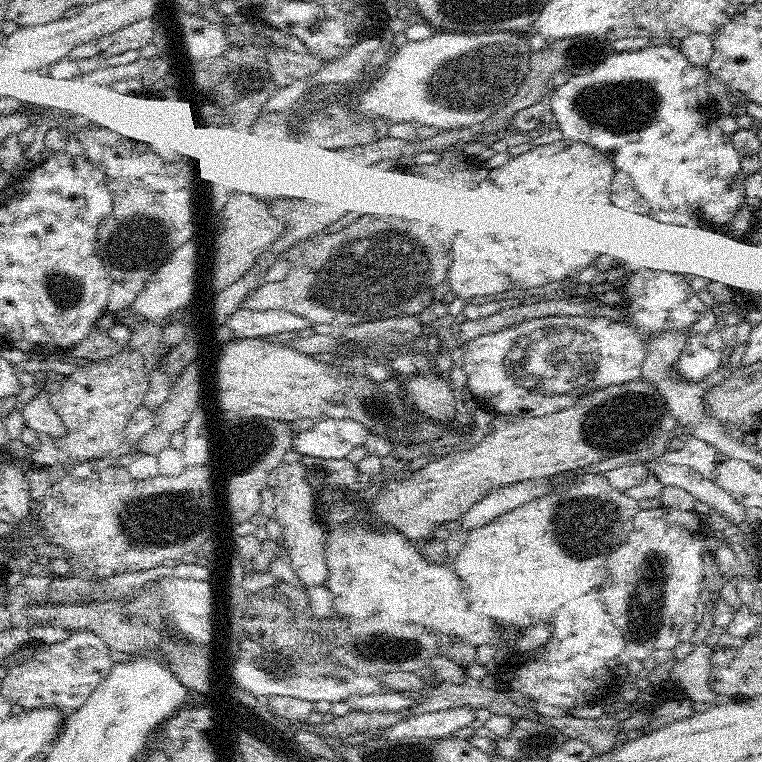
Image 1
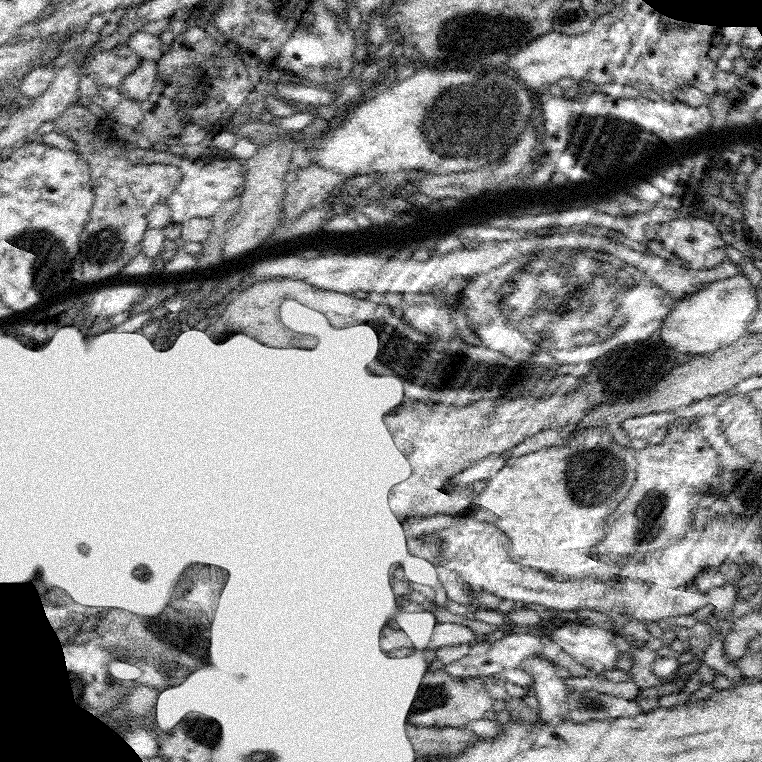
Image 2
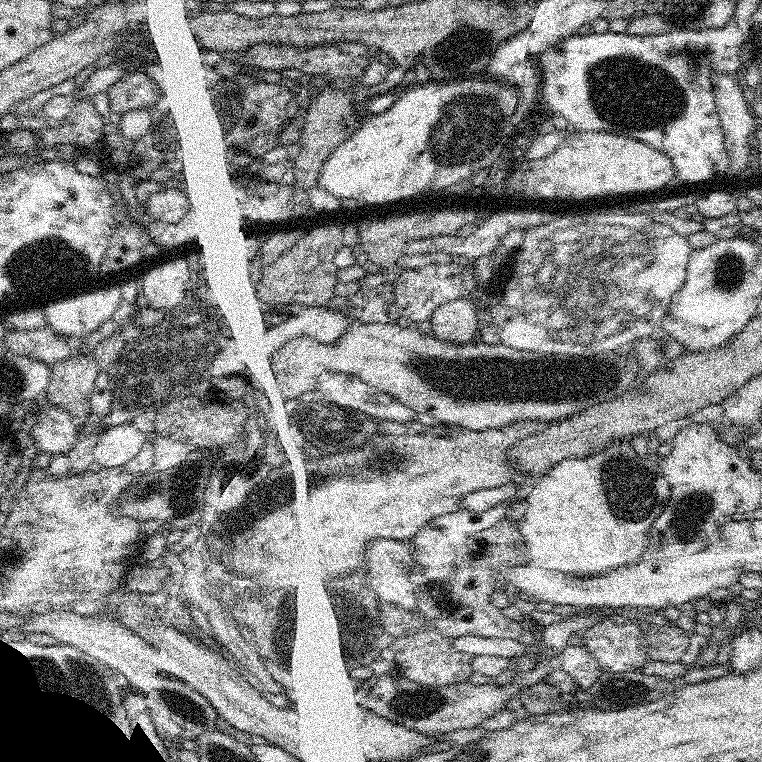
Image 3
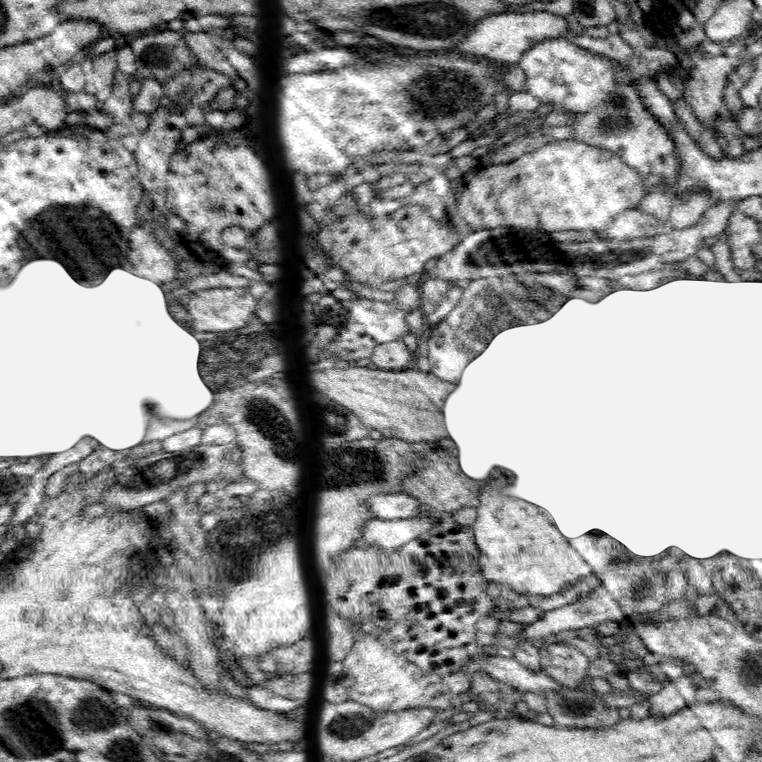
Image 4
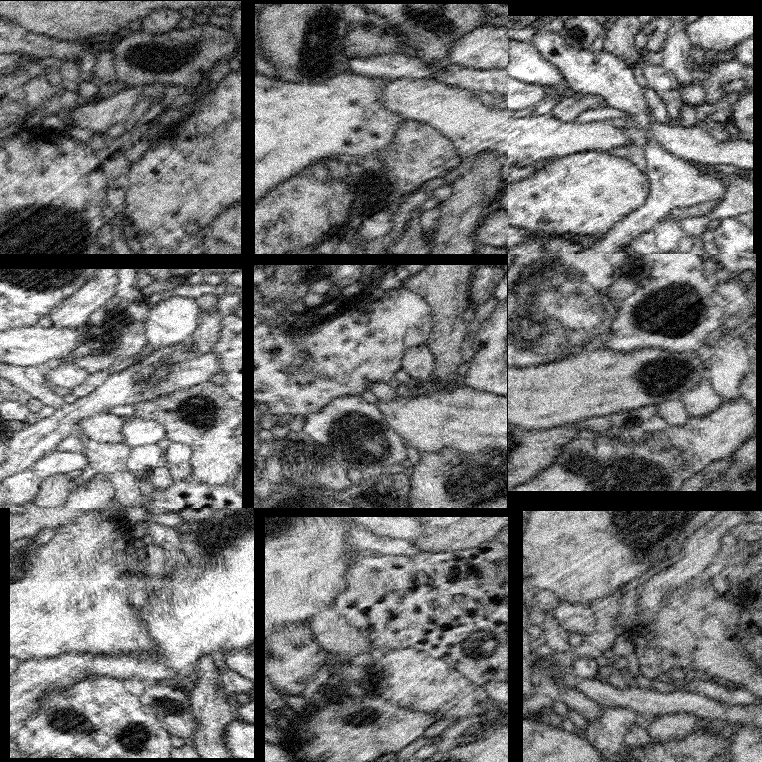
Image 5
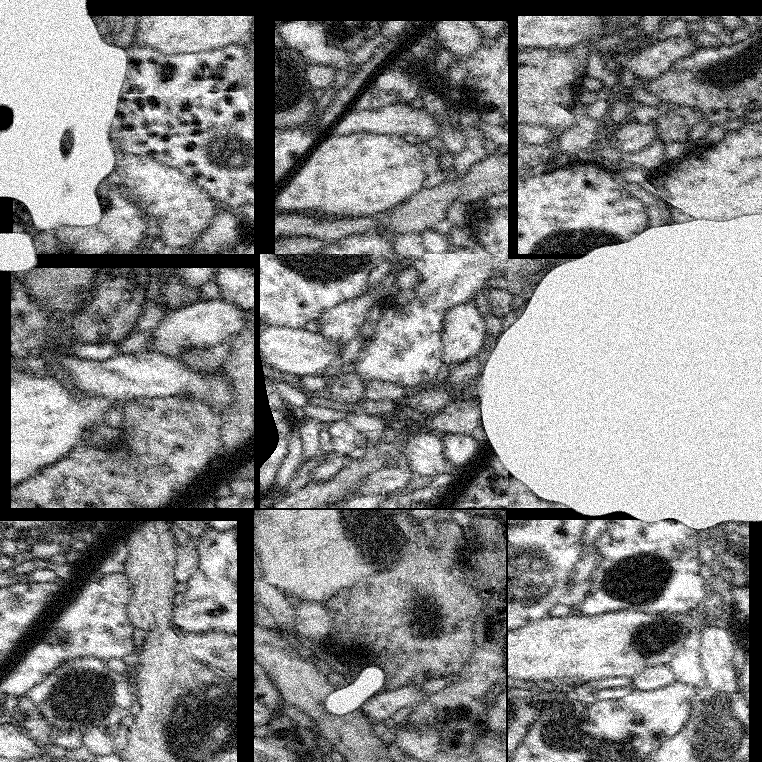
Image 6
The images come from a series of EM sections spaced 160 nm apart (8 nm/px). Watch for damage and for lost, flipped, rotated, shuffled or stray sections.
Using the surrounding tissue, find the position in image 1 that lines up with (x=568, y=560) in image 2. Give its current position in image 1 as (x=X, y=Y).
(x=538, y=599)

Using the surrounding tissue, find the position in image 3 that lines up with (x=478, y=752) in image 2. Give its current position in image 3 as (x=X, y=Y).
(x=505, y=760)

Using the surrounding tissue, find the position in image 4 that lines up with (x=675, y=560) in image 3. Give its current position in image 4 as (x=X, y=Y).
(x=634, y=572)

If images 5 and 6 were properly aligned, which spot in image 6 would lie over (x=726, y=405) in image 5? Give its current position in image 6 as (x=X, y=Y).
(x=691, y=680)

